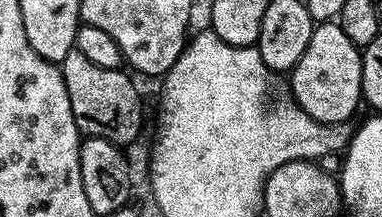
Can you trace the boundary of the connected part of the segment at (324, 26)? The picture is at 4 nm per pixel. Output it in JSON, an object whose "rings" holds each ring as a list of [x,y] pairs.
{"rings":[[[337,20],[315,24],[312,39],[308,39],[308,47],[304,47],[304,55],[300,55],[289,77],[289,92],[295,103],[320,123],[349,121],[363,104],[362,49],[344,35]]]}

